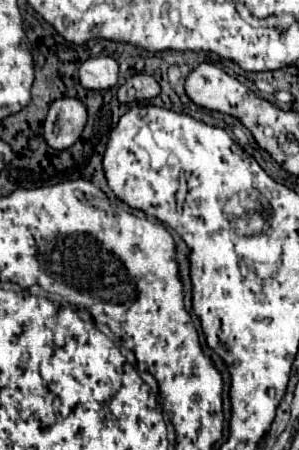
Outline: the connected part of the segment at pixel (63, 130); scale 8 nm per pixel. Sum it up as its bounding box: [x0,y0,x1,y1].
[43,99,87,151]

